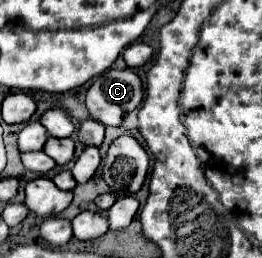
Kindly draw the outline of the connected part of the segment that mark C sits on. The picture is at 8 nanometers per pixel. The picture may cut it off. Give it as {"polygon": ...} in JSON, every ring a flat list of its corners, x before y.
{"polygon":[[107,70,101,76,95,78,91,88,87,90,87,110,91,112,91,118,101,122,103,126,119,126,123,116,131,110,135,110,143,100,143,82,141,78,131,70]]}

